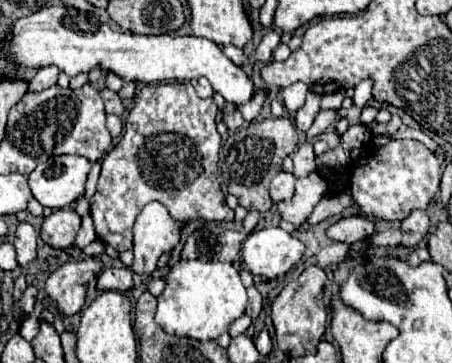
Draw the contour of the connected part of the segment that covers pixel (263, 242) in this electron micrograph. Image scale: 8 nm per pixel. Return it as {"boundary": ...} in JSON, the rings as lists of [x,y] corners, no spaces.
{"boundary":[[[264,227],[248,235],[242,243],[244,267],[258,277],[274,279],[284,275],[300,257],[304,245],[280,227]]]}

